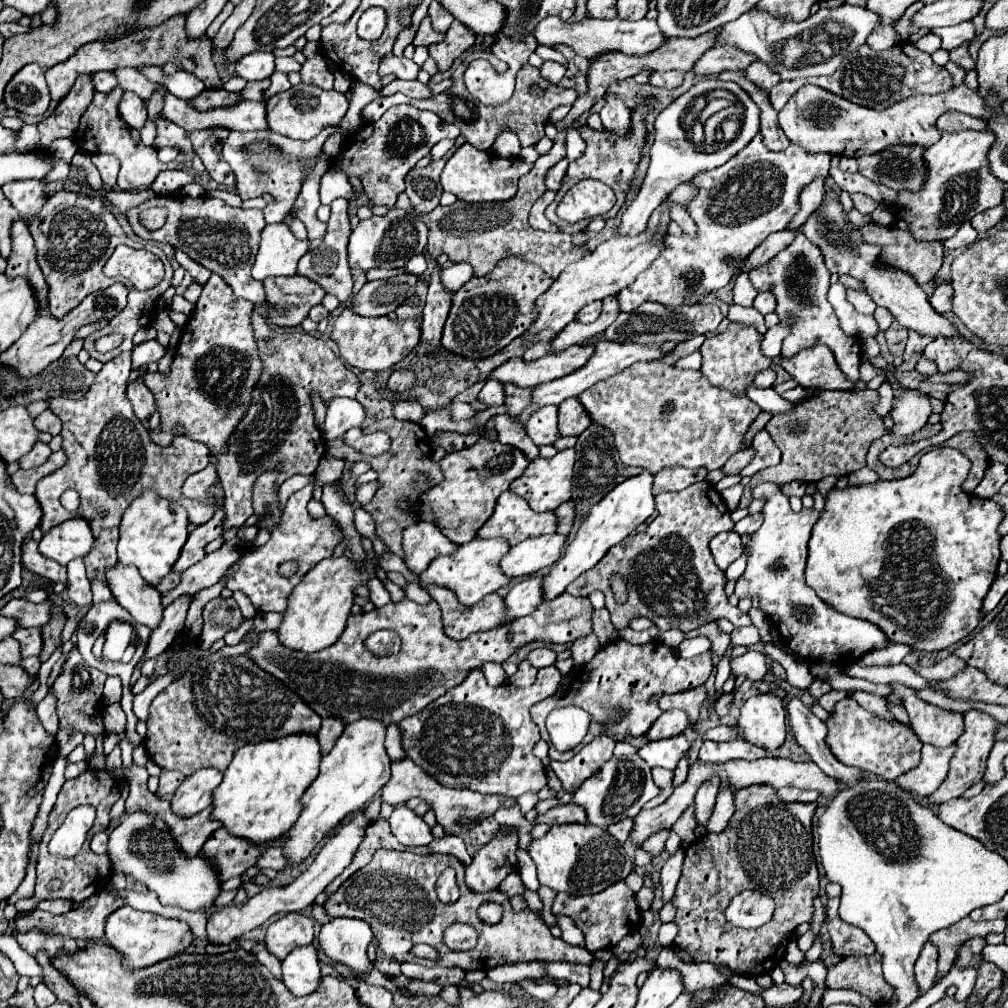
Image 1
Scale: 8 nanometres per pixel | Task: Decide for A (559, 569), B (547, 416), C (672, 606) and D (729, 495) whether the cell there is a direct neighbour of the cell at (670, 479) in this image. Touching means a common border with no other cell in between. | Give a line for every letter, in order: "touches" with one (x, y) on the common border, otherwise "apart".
A: touches (652, 486)
B: apart
C: touches (680, 490)
D: apart

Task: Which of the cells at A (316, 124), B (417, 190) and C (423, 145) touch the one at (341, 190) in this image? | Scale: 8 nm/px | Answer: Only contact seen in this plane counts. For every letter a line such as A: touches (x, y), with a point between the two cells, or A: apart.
A: apart
B: apart
C: touches (341, 171)

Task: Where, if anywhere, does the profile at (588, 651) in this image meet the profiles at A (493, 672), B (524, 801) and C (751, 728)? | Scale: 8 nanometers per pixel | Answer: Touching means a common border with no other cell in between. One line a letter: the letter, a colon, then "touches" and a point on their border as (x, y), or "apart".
A: apart
B: apart
C: apart

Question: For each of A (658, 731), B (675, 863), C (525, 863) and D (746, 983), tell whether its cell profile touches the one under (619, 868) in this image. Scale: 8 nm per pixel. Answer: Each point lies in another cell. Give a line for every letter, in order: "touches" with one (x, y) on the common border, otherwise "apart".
A: apart
B: apart
C: touches (534, 864)
D: apart

